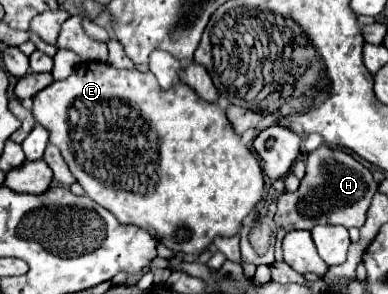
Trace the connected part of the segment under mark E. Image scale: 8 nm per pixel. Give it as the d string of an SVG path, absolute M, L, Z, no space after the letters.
M90 61L68 79L42 89L34 97L32 113L50 131L50 143L62 151L72 175L92 201L108 209L120 223L150 231L172 251L200 253L216 235L240 233L242 219L262 199L264 177L256 155L230 127L224 109L200 99L182 81L164 91L150 71L116 69Z

